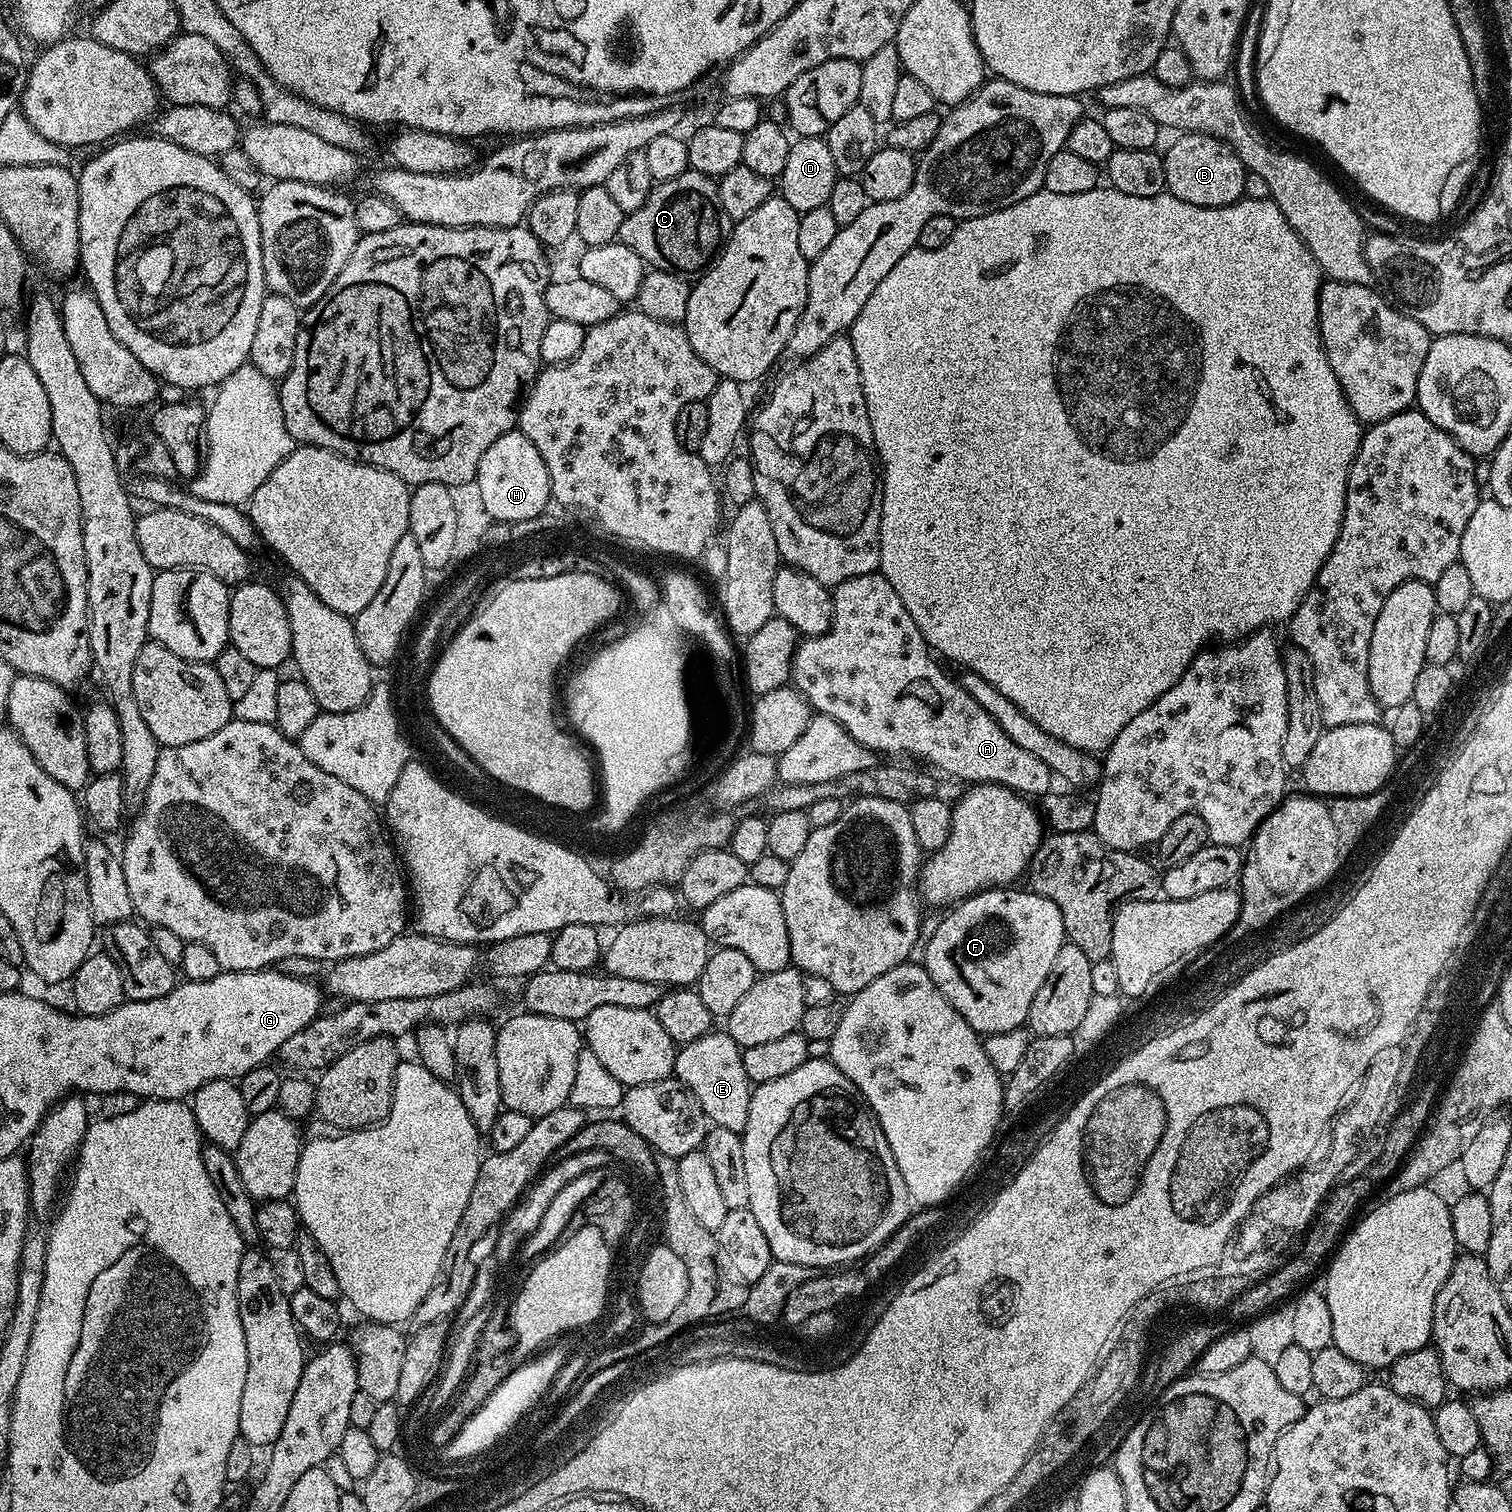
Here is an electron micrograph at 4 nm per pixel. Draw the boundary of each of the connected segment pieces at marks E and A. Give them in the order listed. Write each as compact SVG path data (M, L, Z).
M713 1030L698 1038L698 1042L683 1045L677 1051L674 1069L675 1079L687 1087L715 1127L739 1133L743 1133L746 1118L750 1118L754 1087L752 1081L746 1078L746 1070L742 1067L743 1057L740 1045L728 1036L727 1031Z
M875 571L870 574L862 574L858 578L850 578L846 582L835 585L832 592L832 624L828 627L828 631L822 635L810 636L801 639L797 643L796 652L792 655L792 675L790 680L796 691L808 701L808 707L812 709L813 713L821 716L833 716L852 738L862 746L866 746L871 752L877 754L905 752L908 756L917 756L918 759L933 764L937 769L932 768L937 773L942 772L940 774L947 774L957 781L971 782L972 784L1001 784L1028 798L1043 797L1053 787L1052 783L1054 783L1054 777L1048 771L1046 762L1042 762L1042 758L1034 758L1034 754L1022 750L1022 746L1018 746L1013 739L1008 737L1005 731L1002 730L1002 726L998 726L998 722L994 722L994 718L990 718L990 714L986 714L986 710L982 710L982 706L978 706L978 702L974 702L974 698L970 698L970 694L965 688L955 679L951 680L940 669L939 662L941 663L930 651L928 643L922 638L914 618L910 618L906 606L902 606L902 598L898 598L898 594L894 594L894 586L890 586L890 582L886 582L886 578L880 575L879 571Z

